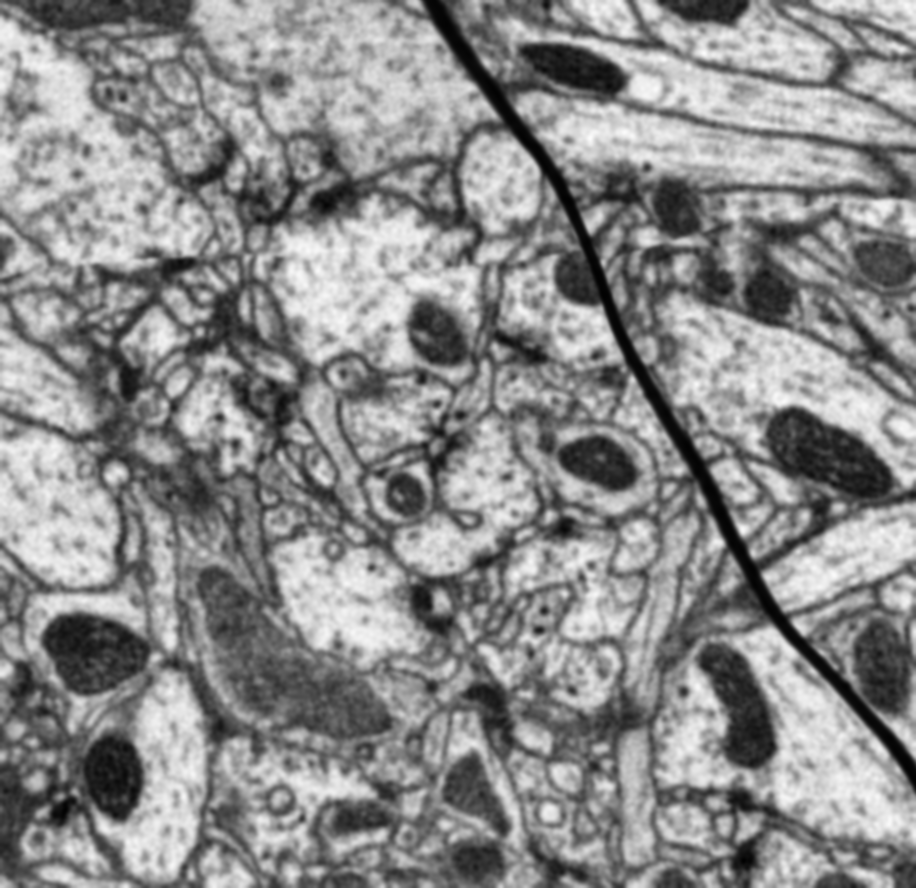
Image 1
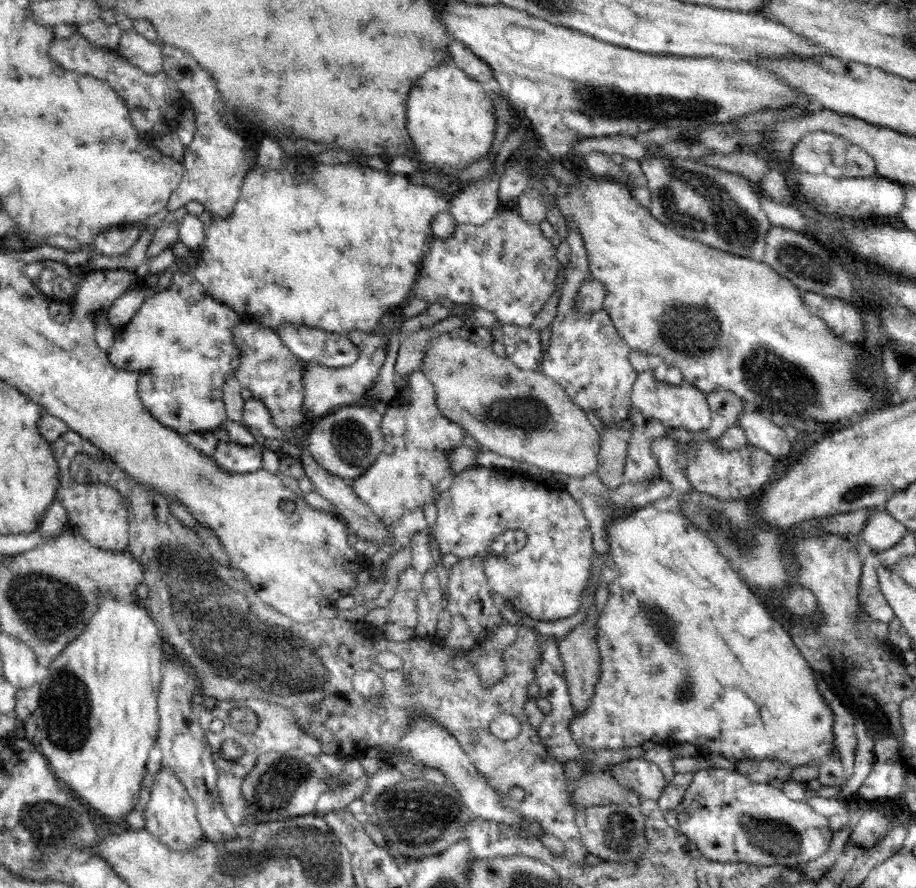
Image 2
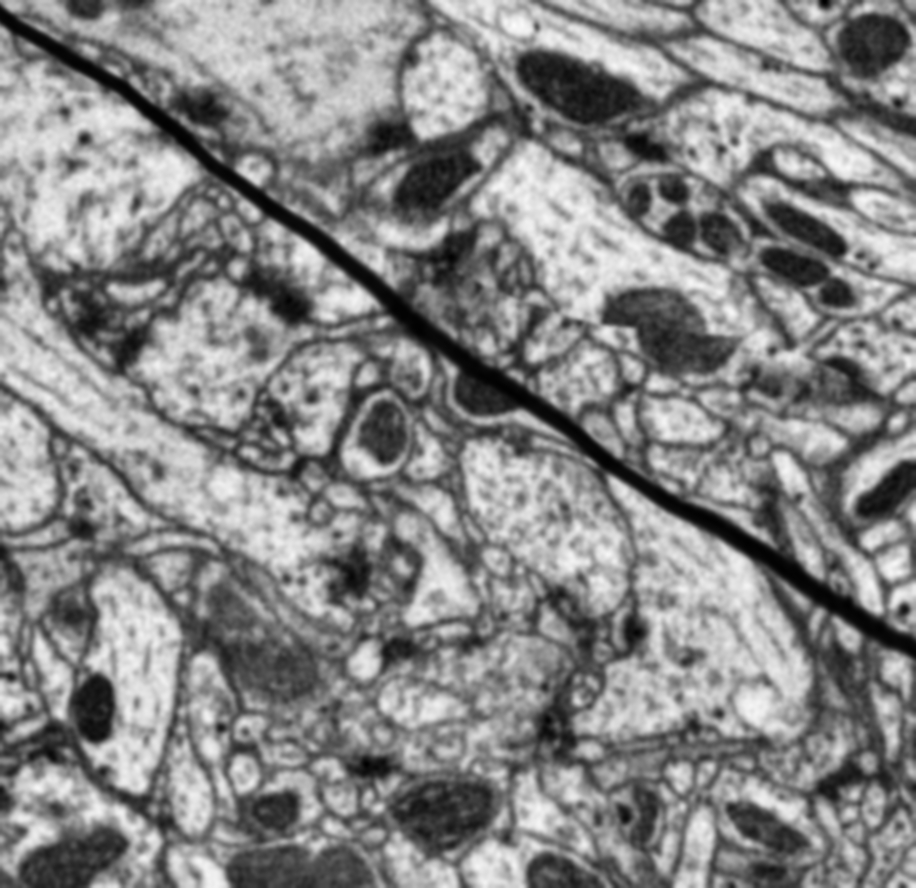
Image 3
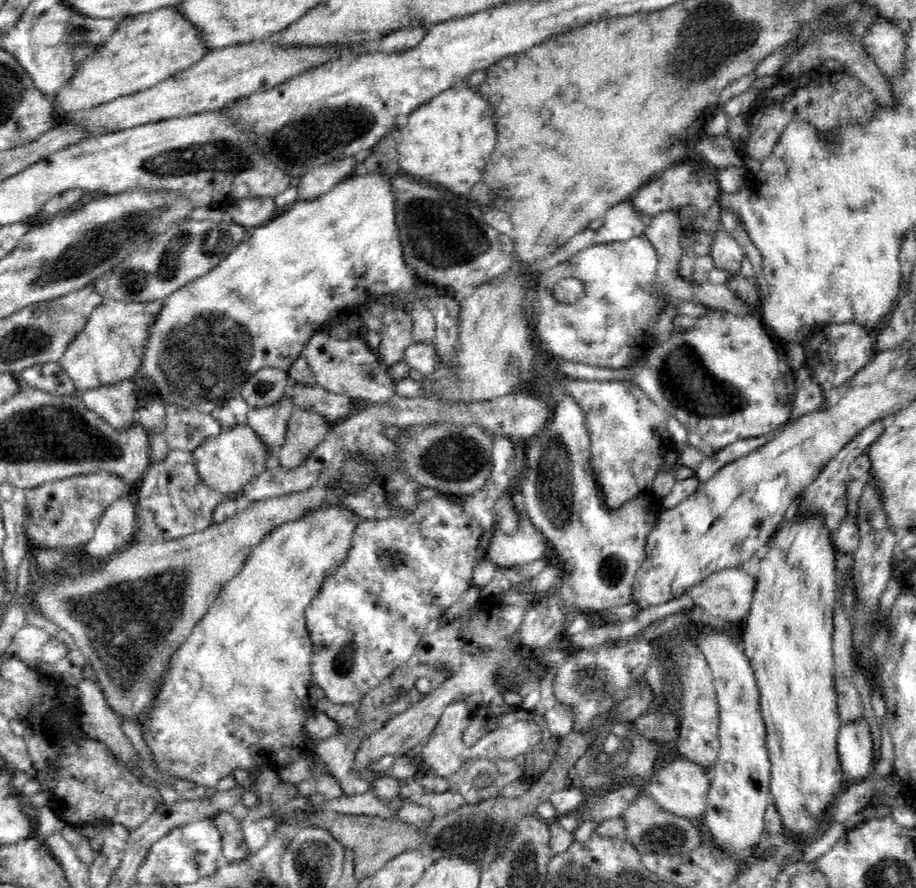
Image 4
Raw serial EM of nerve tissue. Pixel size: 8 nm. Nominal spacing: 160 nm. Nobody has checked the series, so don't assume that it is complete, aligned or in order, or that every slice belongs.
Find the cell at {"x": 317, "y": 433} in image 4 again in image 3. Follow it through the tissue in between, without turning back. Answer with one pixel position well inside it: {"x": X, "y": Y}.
{"x": 595, "y": 425}

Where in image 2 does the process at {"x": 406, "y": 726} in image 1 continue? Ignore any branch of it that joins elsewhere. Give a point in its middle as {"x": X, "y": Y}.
{"x": 240, "y": 649}

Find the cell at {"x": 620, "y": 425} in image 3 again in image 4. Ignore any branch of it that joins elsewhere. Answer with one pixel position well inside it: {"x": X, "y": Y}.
{"x": 270, "y": 423}

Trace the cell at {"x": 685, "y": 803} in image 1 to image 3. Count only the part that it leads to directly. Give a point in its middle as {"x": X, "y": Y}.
{"x": 681, "y": 775}

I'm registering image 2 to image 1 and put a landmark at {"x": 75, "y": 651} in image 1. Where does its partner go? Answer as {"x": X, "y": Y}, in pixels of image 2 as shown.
{"x": 27, "y": 607}

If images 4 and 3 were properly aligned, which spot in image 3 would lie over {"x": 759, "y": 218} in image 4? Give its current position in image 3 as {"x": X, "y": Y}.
{"x": 160, "y": 173}

